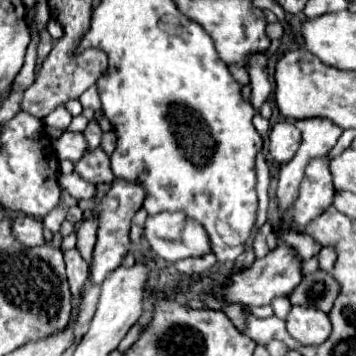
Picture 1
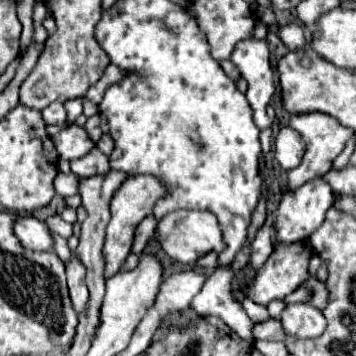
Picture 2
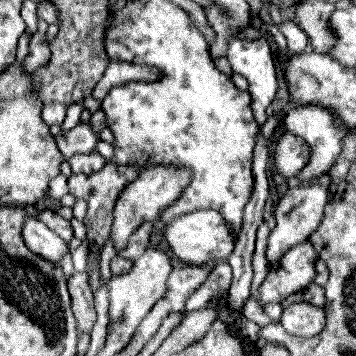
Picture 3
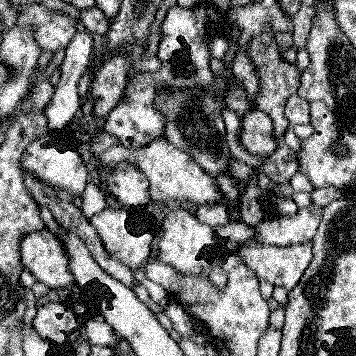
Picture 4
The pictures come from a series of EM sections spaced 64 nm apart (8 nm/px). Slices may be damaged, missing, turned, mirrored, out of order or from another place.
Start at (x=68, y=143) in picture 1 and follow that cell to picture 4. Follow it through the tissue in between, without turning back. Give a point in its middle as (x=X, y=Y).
(x=258, y=130)

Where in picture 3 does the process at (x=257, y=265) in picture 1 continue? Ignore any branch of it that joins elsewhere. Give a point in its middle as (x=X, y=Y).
(x=294, y=271)

